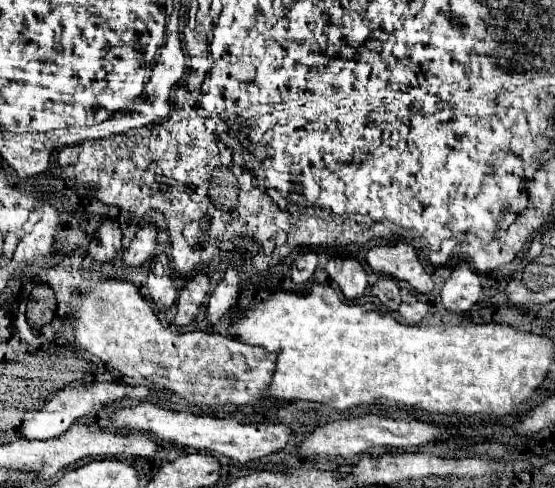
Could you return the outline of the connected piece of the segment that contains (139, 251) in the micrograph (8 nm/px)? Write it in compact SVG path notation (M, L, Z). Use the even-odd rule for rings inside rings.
M144 226L136 232L136 238L126 246L122 262L128 268L140 268L156 254L156 234L158 230L154 226Z

